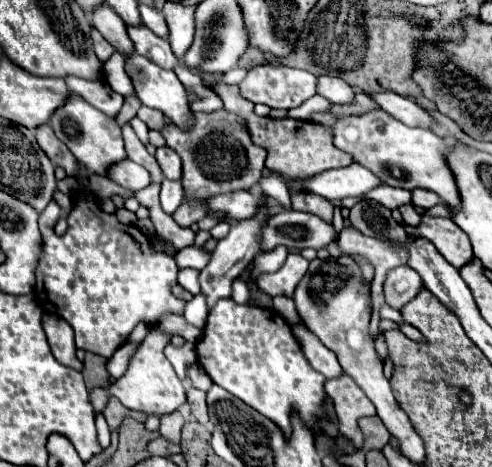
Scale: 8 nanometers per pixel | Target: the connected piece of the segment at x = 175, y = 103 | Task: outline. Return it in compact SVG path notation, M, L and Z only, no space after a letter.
M132 55L130 59L126 59L126 73L130 75L134 89L136 89L136 95L144 105L162 111L180 129L192 129L194 127L194 113L190 109L186 89L182 87L182 83L178 81L174 71L162 69L162 67L154 65L152 61L140 57L140 55Z

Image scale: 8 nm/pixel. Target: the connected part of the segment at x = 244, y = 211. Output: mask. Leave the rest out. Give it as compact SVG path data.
M236 191L232 195L216 195L208 201L208 211L222 211L228 219L240 221L256 215L262 205L262 197L254 197L248 191Z

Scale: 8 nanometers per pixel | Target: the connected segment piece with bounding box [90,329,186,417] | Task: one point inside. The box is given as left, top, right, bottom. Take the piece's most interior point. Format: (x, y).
(150, 385)

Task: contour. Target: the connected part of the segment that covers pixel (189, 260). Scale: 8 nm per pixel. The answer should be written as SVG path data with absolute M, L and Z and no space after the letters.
M184 247L176 253L176 263L178 267L192 267L192 269L202 269L206 263L210 261L210 251L206 251L204 247Z

